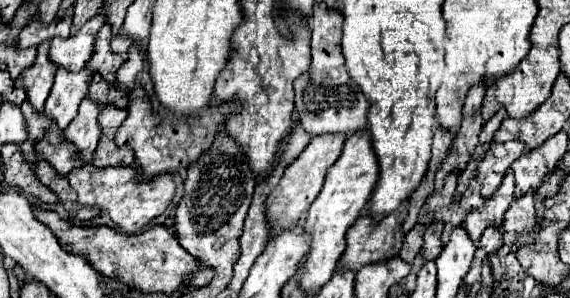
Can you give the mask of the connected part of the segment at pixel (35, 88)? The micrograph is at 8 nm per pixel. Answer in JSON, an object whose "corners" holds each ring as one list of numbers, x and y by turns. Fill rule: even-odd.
{"corners":[[46,40,38,46,36,62,30,68,26,68,20,78,20,82,24,82,24,86,26,86,28,100,36,108,36,112,44,110,44,102,50,94,54,74,56,74,56,64,48,58,48,52,50,52,50,40]]}

